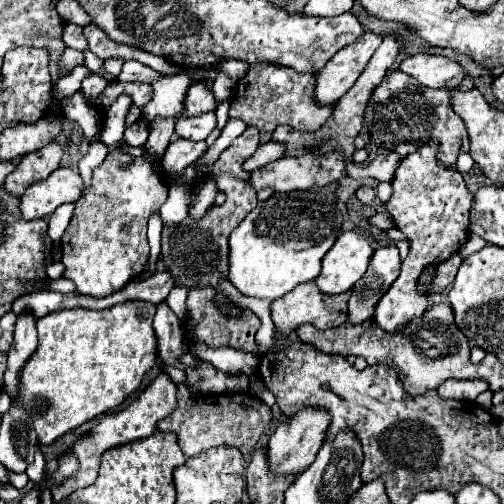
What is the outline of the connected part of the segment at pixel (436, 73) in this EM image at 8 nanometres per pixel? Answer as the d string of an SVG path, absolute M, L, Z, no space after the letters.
M427 52L407 56L399 64L399 70L417 78L427 88L455 88L461 84L465 74L465 70L457 62Z

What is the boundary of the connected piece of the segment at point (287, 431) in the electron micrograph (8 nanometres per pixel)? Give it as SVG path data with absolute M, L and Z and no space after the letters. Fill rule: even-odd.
M305 408L305 412L297 412L297 416L291 416L289 420L281 422L267 446L271 470L283 476L297 476L305 468L309 468L325 442L325 428L329 428L329 414L321 412L321 408Z

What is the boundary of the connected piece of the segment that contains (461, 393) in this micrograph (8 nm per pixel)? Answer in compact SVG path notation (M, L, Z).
M447 380L437 388L441 398L455 398L467 402L475 402L475 398L485 390L489 390L489 384L483 380Z

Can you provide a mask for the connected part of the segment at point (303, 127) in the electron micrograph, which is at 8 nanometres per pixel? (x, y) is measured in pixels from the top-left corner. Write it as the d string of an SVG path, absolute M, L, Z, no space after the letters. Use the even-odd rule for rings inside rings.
M251 64L249 72L237 82L229 116L243 120L247 126L257 126L261 130L261 144L265 144L271 138L273 130L281 124L287 124L301 132L315 132L333 114L333 104L329 104L329 108L313 104L315 80L315 72L297 72L279 64Z

